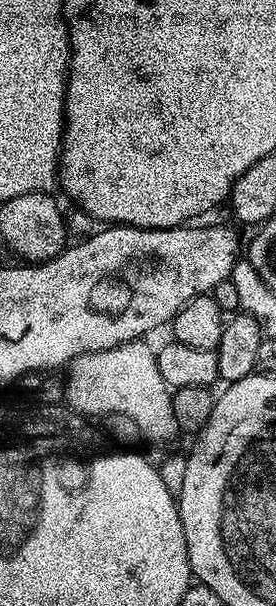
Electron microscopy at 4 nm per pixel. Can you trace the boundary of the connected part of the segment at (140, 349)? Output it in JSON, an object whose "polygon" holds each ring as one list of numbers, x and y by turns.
{"polygon":[[145,341,124,343,111,349,80,355,68,364,69,380,64,380,63,395,77,411,85,415,97,415,100,411,109,411,113,415,122,415,139,425,142,440,165,447,179,438,173,391,163,381,159,373,157,352]]}

